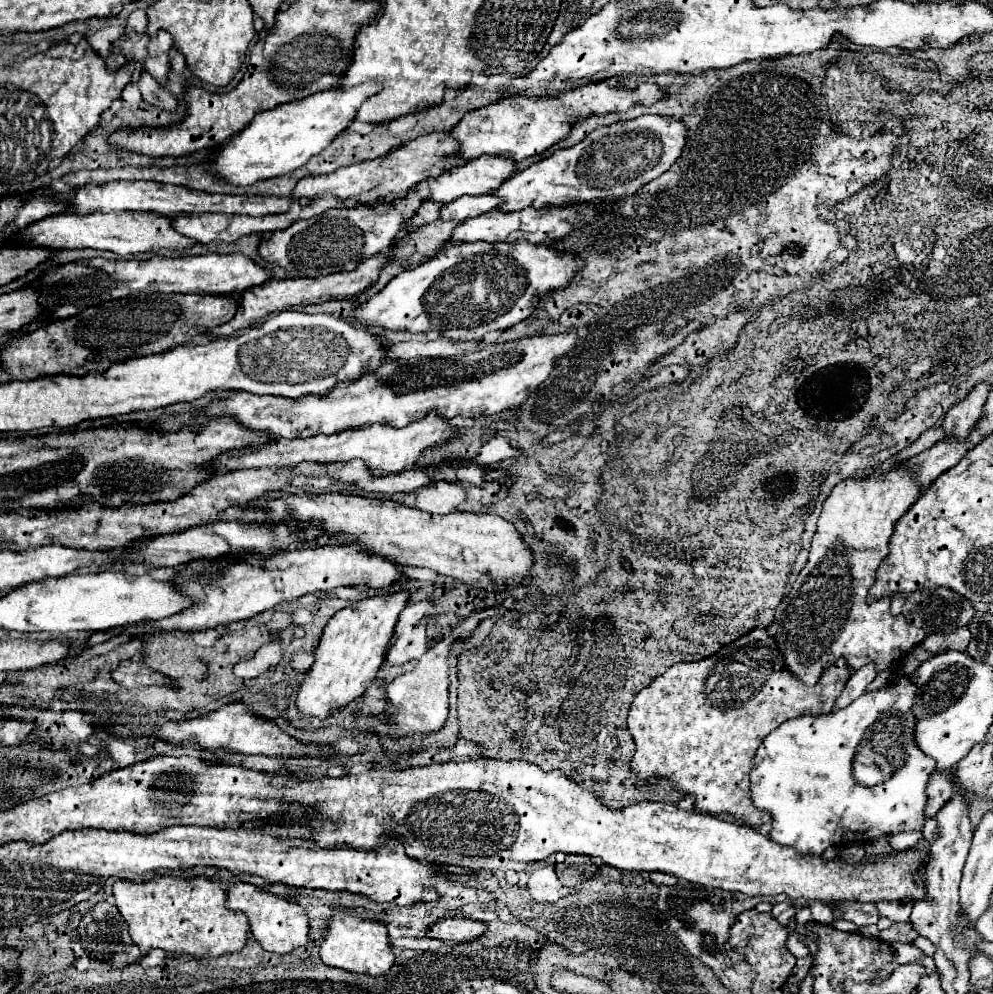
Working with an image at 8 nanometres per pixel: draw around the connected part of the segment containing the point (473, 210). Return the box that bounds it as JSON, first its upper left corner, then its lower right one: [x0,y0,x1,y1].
[440,194,502,222]

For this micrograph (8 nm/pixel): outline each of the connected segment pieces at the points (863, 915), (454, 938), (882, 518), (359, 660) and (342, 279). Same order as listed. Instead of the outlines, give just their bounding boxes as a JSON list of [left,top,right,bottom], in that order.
[[832,902,880,926],[426,916,486,942],[768,464,926,686],[296,592,408,718],[216,254,390,336]]

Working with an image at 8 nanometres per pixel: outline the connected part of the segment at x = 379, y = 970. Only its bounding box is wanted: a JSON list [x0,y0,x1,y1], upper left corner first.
[320,912,394,976]

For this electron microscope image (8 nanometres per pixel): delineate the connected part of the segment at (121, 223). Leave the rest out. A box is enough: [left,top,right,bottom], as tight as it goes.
[28,212,198,256]

